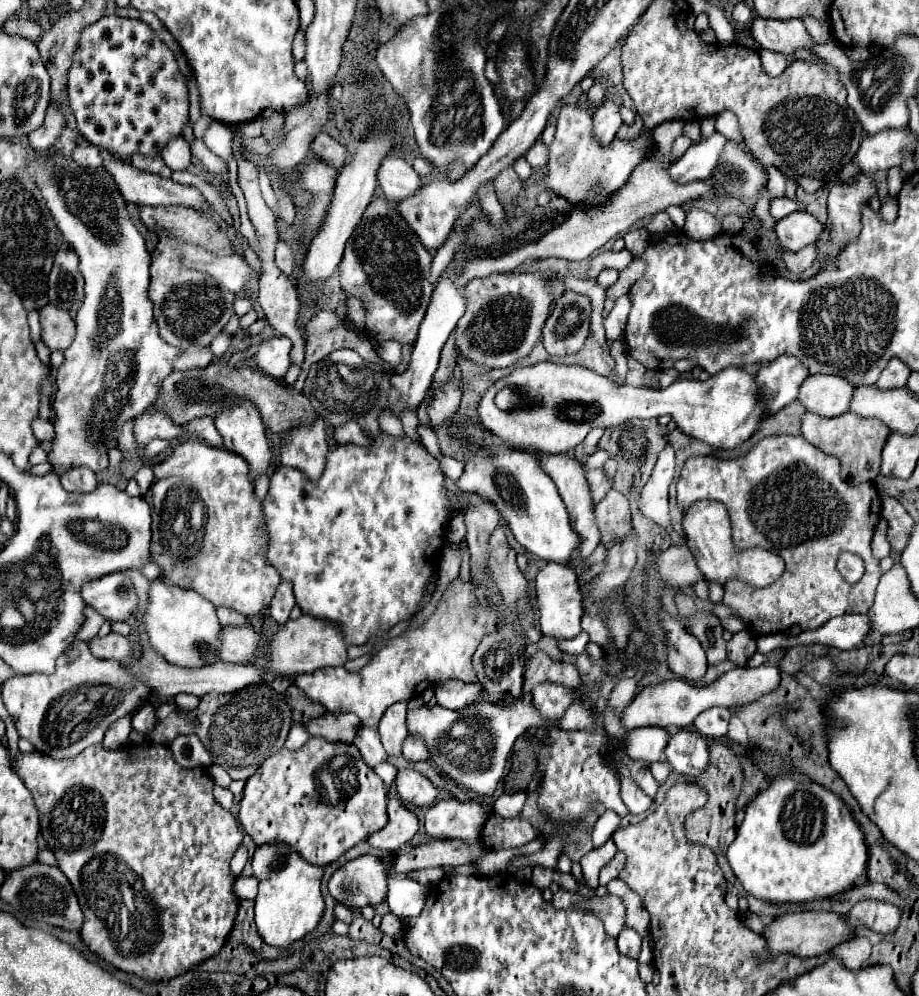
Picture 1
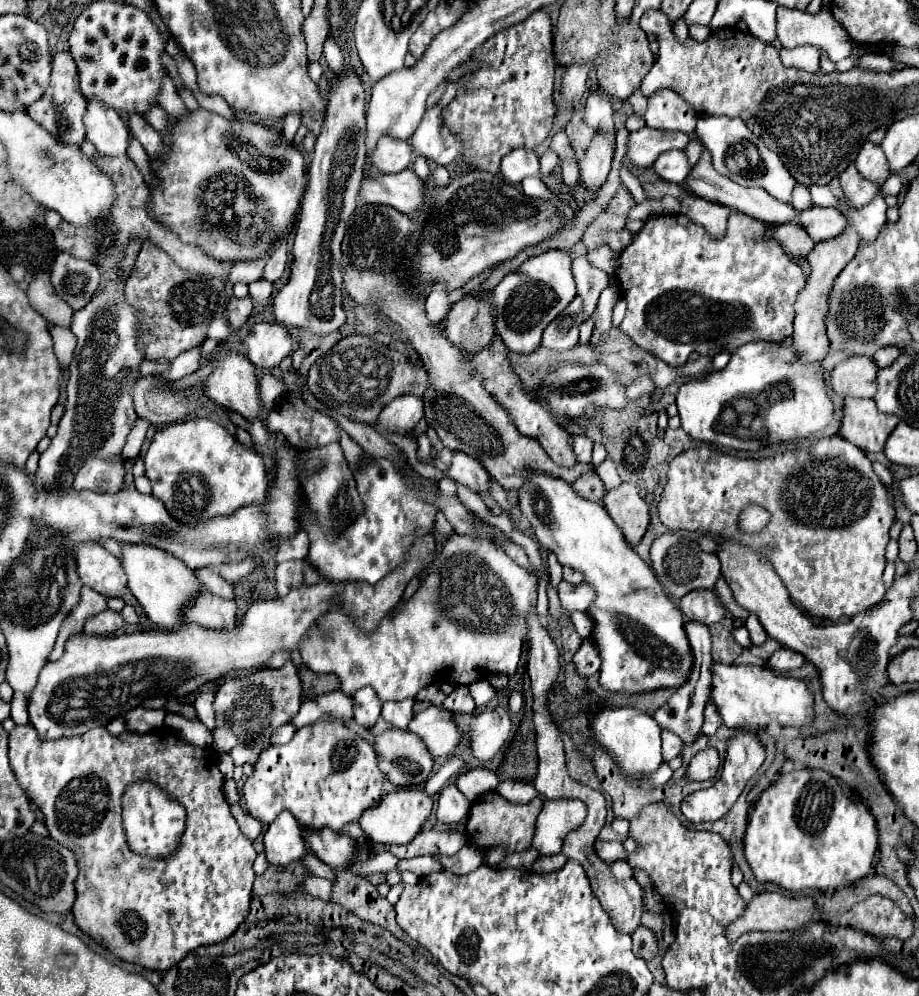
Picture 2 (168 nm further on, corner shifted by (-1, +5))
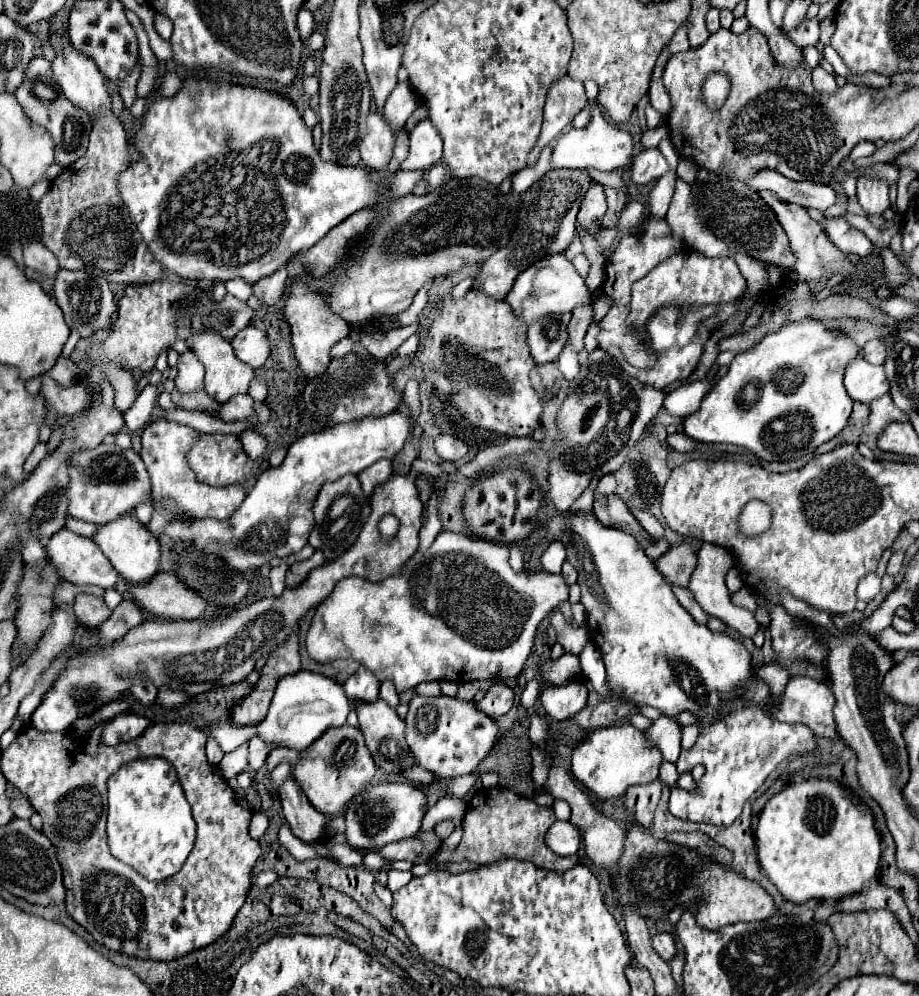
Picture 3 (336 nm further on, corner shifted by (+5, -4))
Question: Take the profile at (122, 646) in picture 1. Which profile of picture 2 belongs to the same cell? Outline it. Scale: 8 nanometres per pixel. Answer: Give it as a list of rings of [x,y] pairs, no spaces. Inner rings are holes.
[[[104,610],[100,614],[96,614],[96,618],[90,618],[84,626],[86,634],[94,634],[94,636],[110,636],[116,630],[120,630],[124,626],[124,620],[120,614],[112,612],[112,610]]]

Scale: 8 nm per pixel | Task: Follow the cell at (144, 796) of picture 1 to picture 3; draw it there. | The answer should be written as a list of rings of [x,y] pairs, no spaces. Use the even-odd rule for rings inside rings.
[[[152,723],[142,735],[138,735],[138,739],[118,743],[114,747],[100,743],[98,755],[88,755],[70,733],[40,733],[34,727],[28,727],[26,731],[18,733],[18,737],[8,749],[2,749],[2,773],[14,787],[30,795],[32,807],[40,813],[44,821],[42,833],[54,843],[58,861],[62,863],[64,869],[66,909],[70,917],[78,921],[82,927],[86,927],[98,943],[106,945],[108,949],[122,951],[134,957],[164,961],[206,947],[230,929],[238,909],[244,905],[248,891],[252,887],[252,867],[260,857],[260,841],[252,839],[248,833],[254,807],[246,809],[242,803],[238,803],[238,793],[232,789],[232,785],[222,777],[218,769],[210,767],[206,759],[204,731],[188,723]],[[154,755],[172,761],[172,765],[176,767],[186,799],[194,813],[194,821],[198,825],[196,843],[184,867],[176,875],[160,883],[144,879],[130,865],[118,861],[108,851],[106,843],[108,777],[112,775],[112,771],[118,771],[118,767],[126,765],[128,761],[140,757],[154,757]],[[100,873],[104,873],[104,883],[100,883],[102,879],[96,879]]]

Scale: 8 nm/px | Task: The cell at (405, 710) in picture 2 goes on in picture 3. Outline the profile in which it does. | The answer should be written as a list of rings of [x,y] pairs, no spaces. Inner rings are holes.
[[[388,679],[382,681],[382,685],[380,685],[380,697],[386,699],[390,703],[390,707],[398,707],[398,693],[396,693],[392,681],[388,681]]]

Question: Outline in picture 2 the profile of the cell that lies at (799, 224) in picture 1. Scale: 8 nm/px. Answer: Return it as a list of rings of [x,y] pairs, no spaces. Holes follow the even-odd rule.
[[[810,206],[798,214],[798,224],[808,232],[814,242],[822,242],[834,238],[844,230],[844,214],[836,208]]]

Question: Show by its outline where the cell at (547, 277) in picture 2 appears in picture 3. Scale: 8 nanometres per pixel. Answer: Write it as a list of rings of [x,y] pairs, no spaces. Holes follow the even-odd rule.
[[[548,255],[534,265],[530,265],[526,271],[522,271],[512,287],[512,291],[506,295],[506,301],[512,305],[514,313],[524,319],[526,323],[532,323],[534,319],[540,319],[548,313],[566,313],[572,311],[576,305],[592,303],[592,291],[586,287],[584,279],[576,273],[574,265],[562,255]]]

